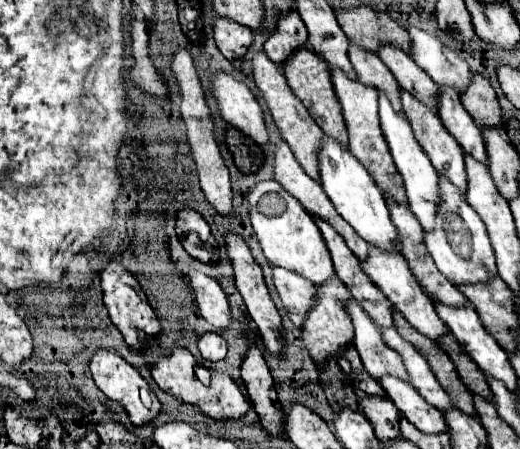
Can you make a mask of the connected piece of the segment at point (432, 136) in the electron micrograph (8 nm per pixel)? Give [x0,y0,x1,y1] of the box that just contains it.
[400,89,466,193]

